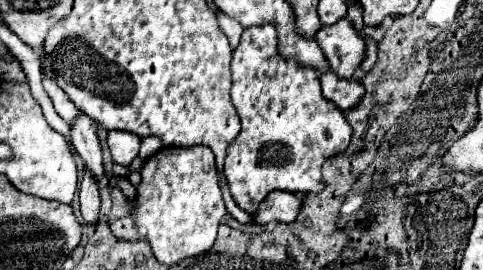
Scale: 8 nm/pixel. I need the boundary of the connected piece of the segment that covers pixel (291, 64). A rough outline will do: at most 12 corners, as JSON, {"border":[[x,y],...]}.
{"border":[[272,27],[232,53],[242,129],[224,175],[246,213],[324,187],[352,127]]}

